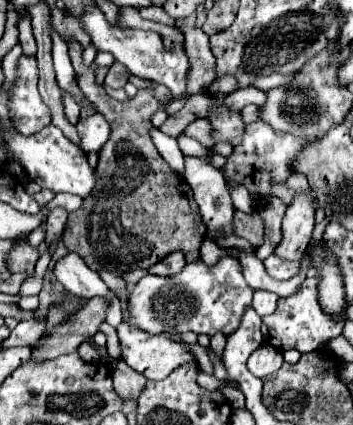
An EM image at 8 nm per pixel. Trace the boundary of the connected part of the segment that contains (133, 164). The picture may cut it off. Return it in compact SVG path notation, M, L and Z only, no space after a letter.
M77 43L69 45L69 57L77 73L79 89L89 101L93 101L97 111L105 115L113 131L99 153L99 187L95 187L95 191L83 199L83 205L67 219L63 233L67 249L81 255L89 269L97 273L109 271L119 277L127 271L149 269L157 259L163 259L173 251L181 251L187 263L197 261L199 247L207 233L199 215L199 207L191 195L189 185L173 175L149 135L153 129L151 115L157 109L165 109L171 99L161 103L155 97L155 91L145 87L125 103L115 101L101 85L95 83L93 69L83 67L81 53L83 49Z

